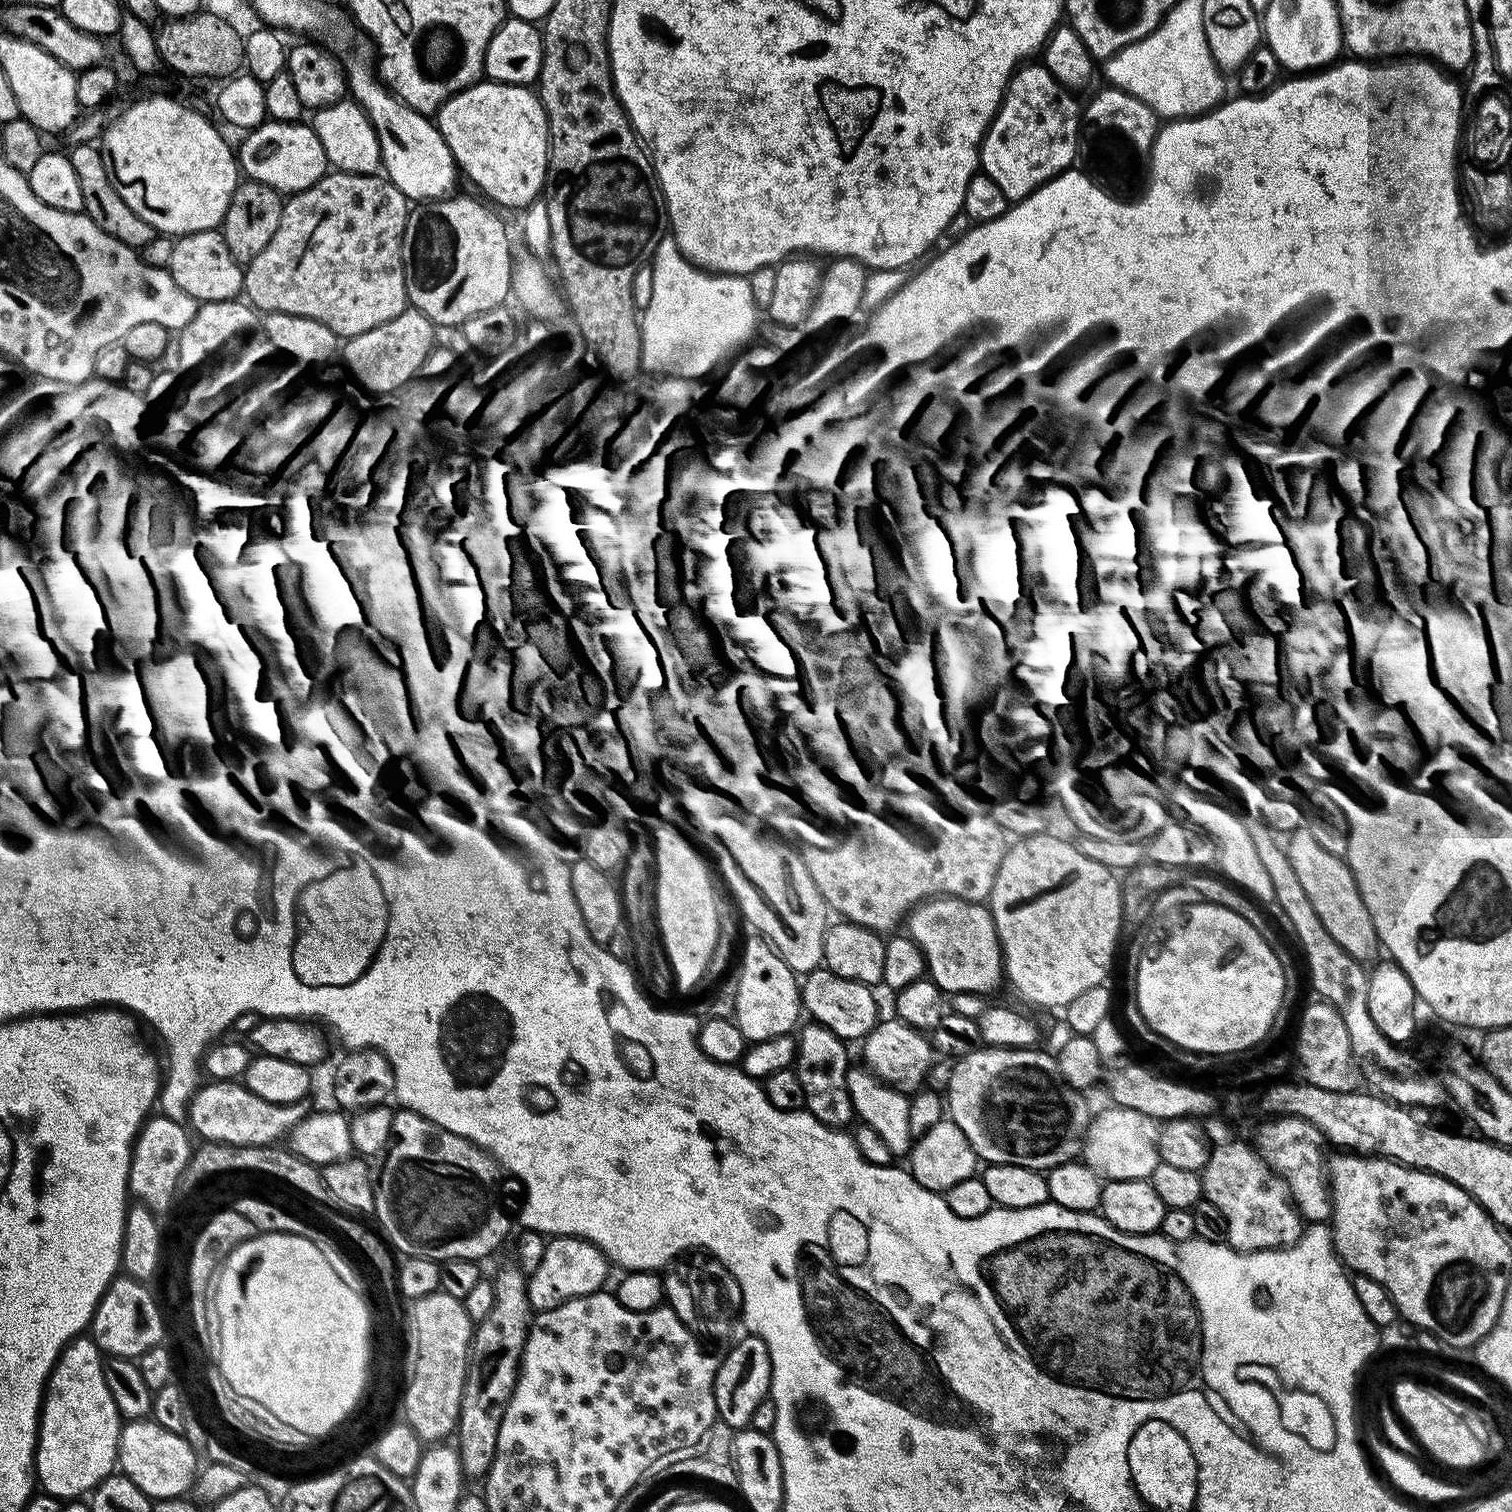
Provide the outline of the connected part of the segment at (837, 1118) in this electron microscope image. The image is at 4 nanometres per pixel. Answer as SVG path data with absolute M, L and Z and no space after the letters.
M808 1022L804 1029L799 1029L804 1039L804 1053L799 1053L794 1064L798 1082L802 1082L806 1111L818 1122L828 1128L847 1129L848 1123L857 1119L854 1092L848 1089L848 1052L845 1041L839 1040L826 1026Z

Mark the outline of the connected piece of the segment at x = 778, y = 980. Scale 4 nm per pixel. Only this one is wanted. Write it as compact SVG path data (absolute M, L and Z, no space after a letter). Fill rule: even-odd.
M763 938L748 940L744 944L744 957L740 960L740 974L735 977L737 982L737 1002L734 1023L740 1027L745 1041L759 1042L762 1040L775 1040L777 1036L789 1035L797 1027L796 1019L802 1016L802 1005L800 1002L800 984L797 973L780 955L772 949L771 944Z

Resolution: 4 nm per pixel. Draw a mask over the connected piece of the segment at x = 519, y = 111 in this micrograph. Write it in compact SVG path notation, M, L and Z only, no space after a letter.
M477 82L470 88L462 89L457 96L451 96L451 98L442 105L440 111L435 113L434 123L440 130L440 137L442 137L446 142L448 149L452 152L452 158L456 161L457 169L459 169L463 175L465 172L465 174L485 192L483 195L487 197L493 205L501 204L504 208L517 208L517 210L523 210L527 208L529 204L535 204L541 199L544 190L544 179L548 176L548 119L544 113L544 108L540 105L539 95L537 95L531 87L518 84Z

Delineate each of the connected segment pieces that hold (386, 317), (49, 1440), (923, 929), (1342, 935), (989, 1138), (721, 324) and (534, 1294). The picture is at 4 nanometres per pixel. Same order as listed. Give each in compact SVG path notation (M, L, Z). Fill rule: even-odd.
M329 171L314 186L310 186L301 192L293 192L284 200L282 218L278 222L278 230L274 238L270 238L266 250L258 254L258 258L247 261L244 268L244 291L247 303L253 309L261 313L282 312L284 314L294 314L302 318L314 318L314 322L322 322L322 326L330 326L330 330L338 338L347 338L366 334L366 330L374 330L374 326L382 326L382 322L390 322L390 318L398 318L404 309L409 307L408 295L406 294L406 278L404 277L404 263L402 262L402 238L404 237L404 227L410 201L407 196L394 186L391 180L380 174L363 176L353 172Z
M90 1338L74 1340L65 1348L48 1377L48 1387L40 1413L38 1444L41 1449L48 1448L48 1481L45 1482L43 1491L53 1498L76 1498L79 1497L76 1496L79 1492L91 1493L101 1480L113 1475L118 1464L121 1427L120 1411L118 1406L114 1406L110 1386L106 1386L100 1349Z
M936 898L911 913L911 939L915 940L924 954L927 975L940 987L941 993L973 992L980 996L987 988L996 988L1006 980L1004 961L1000 950L1000 939L996 936L996 927L992 913L983 903L955 898Z
M1301 826L1291 833L1286 840L1286 849L1290 866L1298 876L1298 883L1306 892L1314 914L1322 918L1322 926L1355 960L1367 961L1367 956L1378 948L1376 927L1370 918L1370 910L1366 910L1366 902L1362 902L1362 894L1356 885L1356 879L1347 863L1341 857L1330 854L1330 850L1322 850L1318 846L1318 838L1314 838L1311 827Z
M1016 1058L1009 1064L1007 1074L996 1072L989 1081L977 1101L977 1117L974 1126L965 1128L965 1136L972 1144L977 1157L985 1165L1013 1164L1026 1166L1042 1172L1042 1166L1049 1170L1056 1168L1056 1162L1063 1162L1064 1158L1075 1161L1084 1151L1088 1138L1088 1128L1094 1122L1094 1112L1088 1105L1089 1097L1080 1092L1066 1078L1062 1078L1059 1063L1043 1064L1040 1060L1022 1060Z
M668 234L661 235L656 241L656 250L650 256L650 267L654 290L650 290L650 306L646 306L639 317L641 369L645 373L657 372L655 375L660 378L677 376L680 379L704 380L710 377L708 375L716 367L719 369L725 362L731 361L757 331L758 308L753 302L748 276L713 274L697 268Z
M554 1236L548 1240L542 1263L527 1277L528 1301L537 1313L554 1310L579 1296L589 1296L605 1287L610 1261L599 1248L577 1236Z

